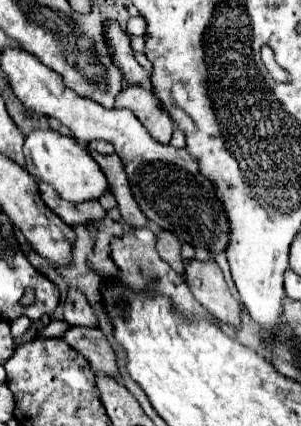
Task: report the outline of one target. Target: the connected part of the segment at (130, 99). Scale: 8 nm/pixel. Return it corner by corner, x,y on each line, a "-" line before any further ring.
129,86
117,96
115,108
131,110
157,142
169,144
175,124
171,122
171,116
163,110
163,106
159,106
159,100
151,90

